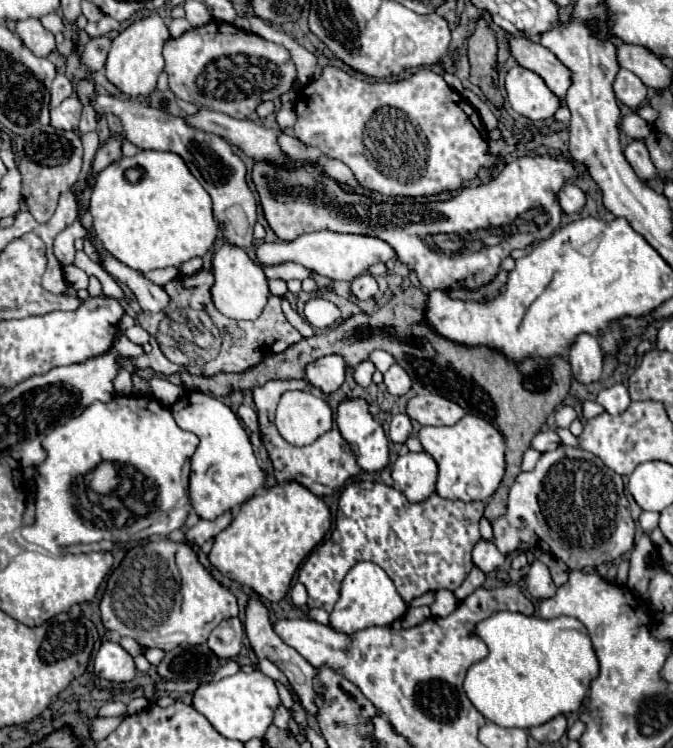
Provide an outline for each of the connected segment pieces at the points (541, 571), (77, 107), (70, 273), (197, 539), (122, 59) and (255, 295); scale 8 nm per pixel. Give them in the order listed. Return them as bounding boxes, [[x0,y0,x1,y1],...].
[[527,558,557,600],[51,96,83,130],[63,266,89,288],[185,512,231,546],[105,14,169,98],[211,244,269,320]]

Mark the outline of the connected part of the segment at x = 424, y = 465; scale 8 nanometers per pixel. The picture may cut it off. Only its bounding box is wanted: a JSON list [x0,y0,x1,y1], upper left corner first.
[391,452,437,502]

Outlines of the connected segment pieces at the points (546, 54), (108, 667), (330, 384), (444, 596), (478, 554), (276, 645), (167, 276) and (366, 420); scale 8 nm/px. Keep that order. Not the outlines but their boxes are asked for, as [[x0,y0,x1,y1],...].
[[511,38,571,127],[95,642,137,682],[305,356,345,394],[431,590,459,616],[473,540,505,572],[245,598,319,716],[145,268,179,286],[335,412,389,472]]

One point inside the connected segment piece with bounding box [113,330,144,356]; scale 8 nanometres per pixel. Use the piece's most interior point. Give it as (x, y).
(122, 344)

